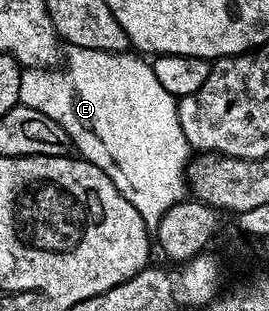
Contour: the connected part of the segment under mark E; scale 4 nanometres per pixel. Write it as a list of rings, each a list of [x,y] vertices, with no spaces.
[[[72,47],[68,52],[69,54],[66,57],[64,54],[63,64],[60,67],[29,67],[22,72],[21,82],[19,83],[20,104],[31,107],[31,111],[39,111],[43,115],[47,115],[47,119],[55,119],[55,123],[59,123],[59,127],[63,127],[63,131],[67,131],[67,135],[73,141],[73,149],[84,160],[89,161],[95,167],[99,167],[99,171],[103,171],[103,175],[107,175],[107,179],[111,179],[111,183],[115,183],[115,187],[119,187],[123,199],[127,199],[127,203],[131,203],[131,207],[135,207],[135,211],[139,211],[145,225],[156,227],[163,219],[163,215],[167,215],[167,211],[172,205],[186,200],[187,197],[187,162],[190,160],[191,150],[183,135],[183,127],[179,127],[178,98],[172,97],[160,85],[159,79],[155,79],[152,64],[136,52],[108,53],[87,47]]]

